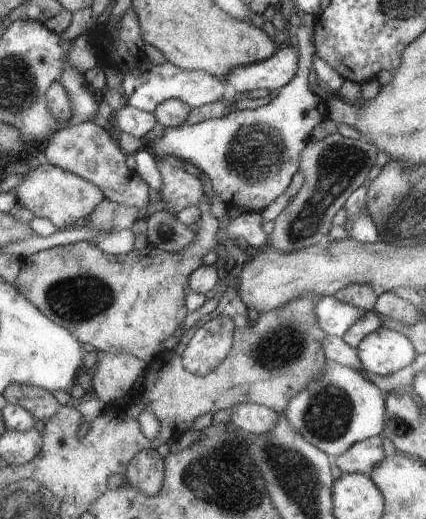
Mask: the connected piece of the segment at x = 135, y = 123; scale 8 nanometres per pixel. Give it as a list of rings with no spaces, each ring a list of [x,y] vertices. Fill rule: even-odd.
[[[126,105],[113,113],[111,118],[116,130],[133,137],[145,138],[145,135],[157,124],[153,113]]]

